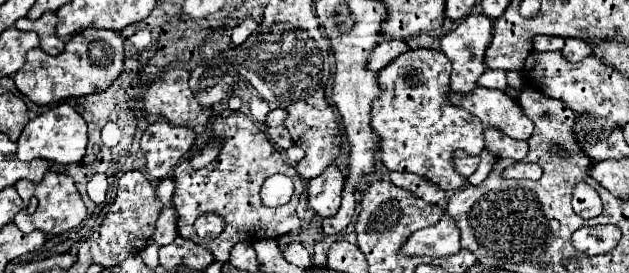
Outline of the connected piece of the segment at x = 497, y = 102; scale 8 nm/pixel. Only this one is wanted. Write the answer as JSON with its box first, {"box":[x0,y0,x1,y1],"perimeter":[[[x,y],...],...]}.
{"box":[448,85,534,141],"perimeter":[[[480,85],[470,93],[458,93],[450,89],[448,101],[450,105],[458,105],[476,115],[482,125],[494,127],[512,139],[526,141],[534,131],[534,125],[524,111],[498,89],[486,89]]]}

